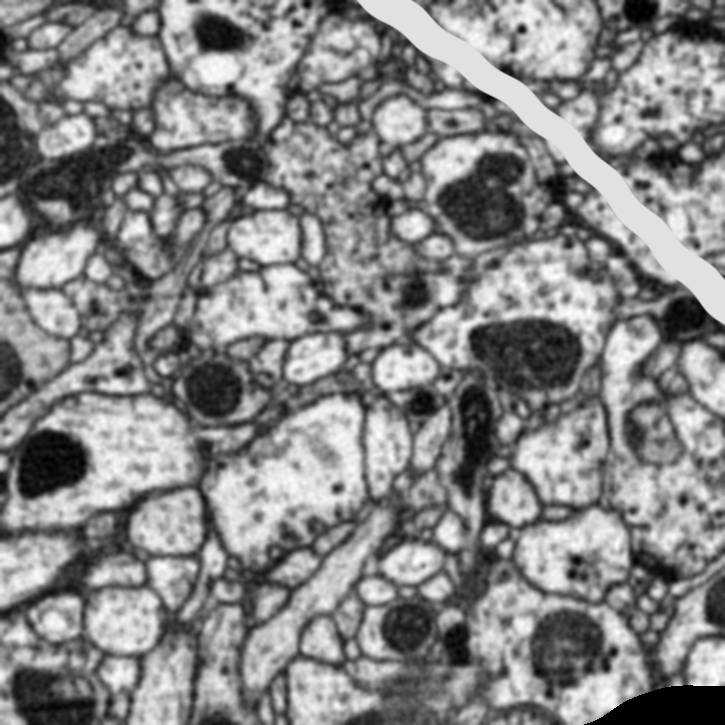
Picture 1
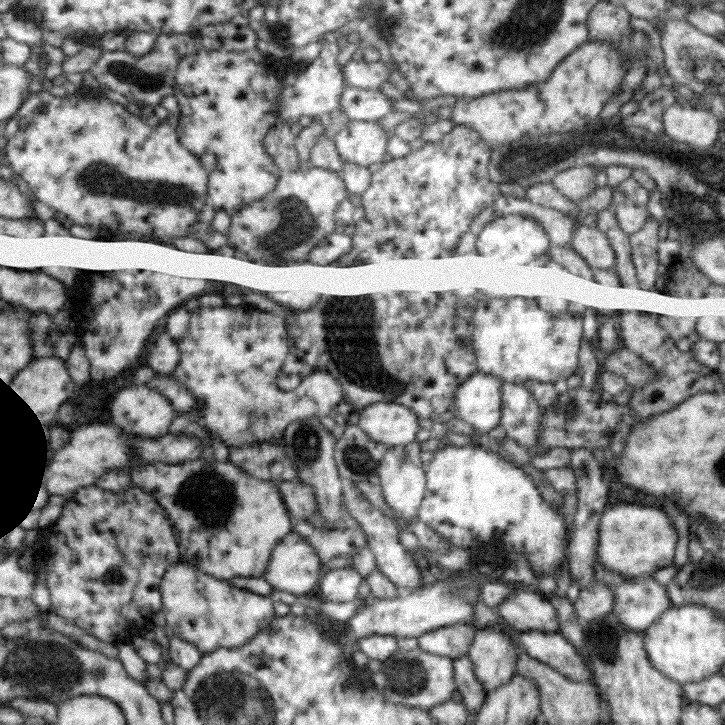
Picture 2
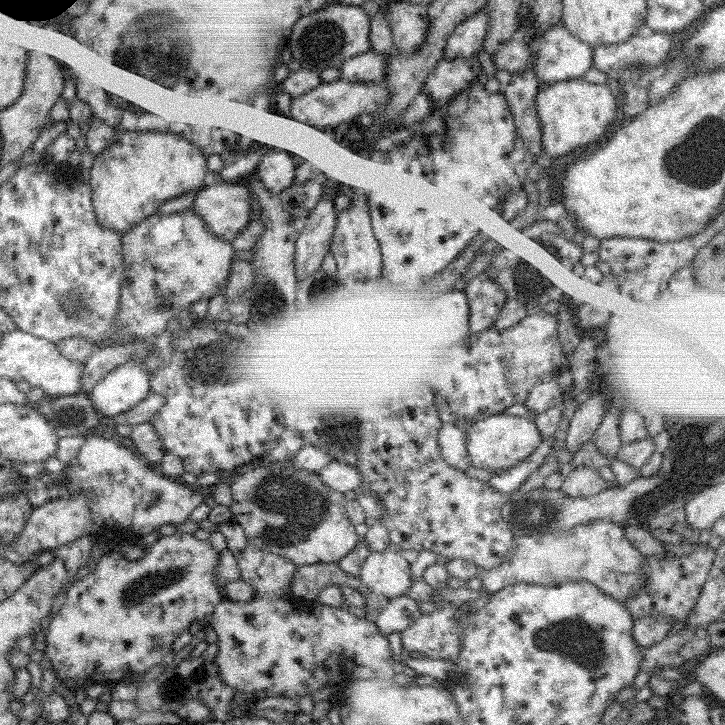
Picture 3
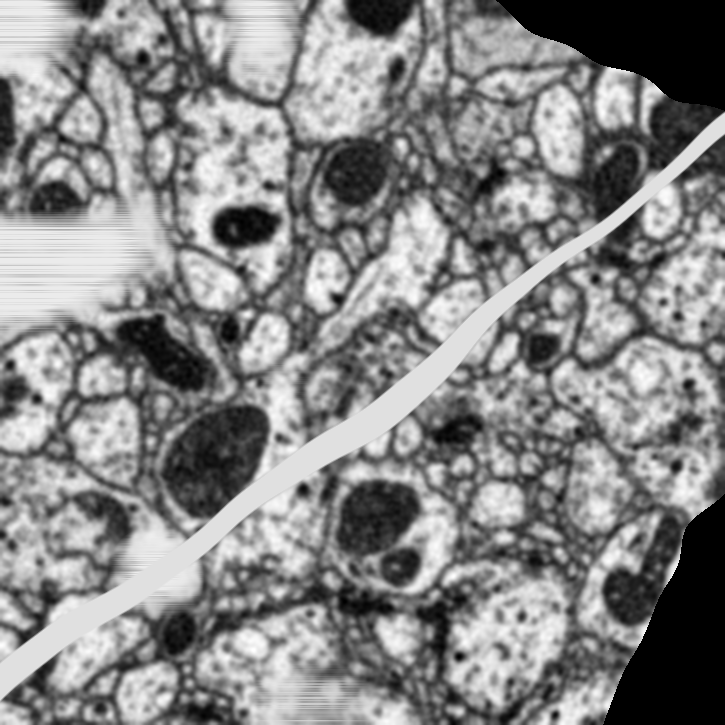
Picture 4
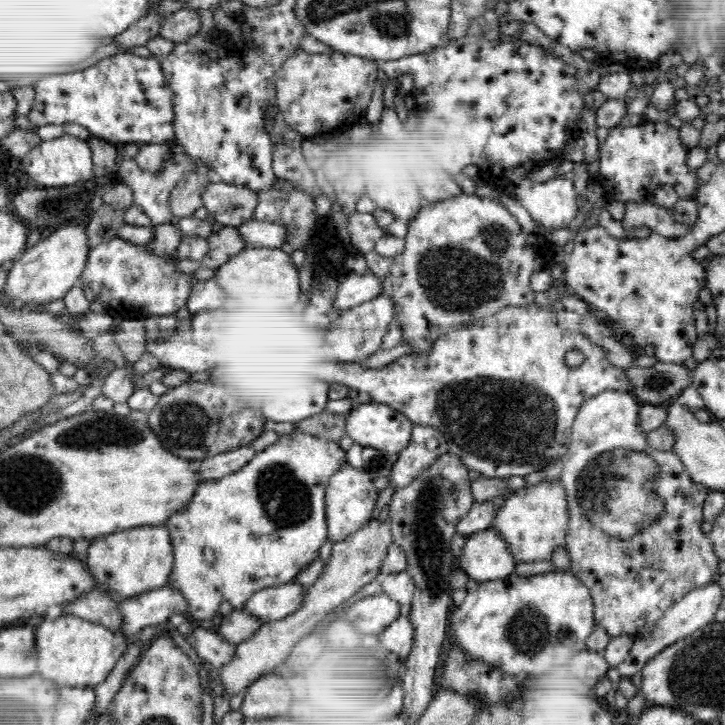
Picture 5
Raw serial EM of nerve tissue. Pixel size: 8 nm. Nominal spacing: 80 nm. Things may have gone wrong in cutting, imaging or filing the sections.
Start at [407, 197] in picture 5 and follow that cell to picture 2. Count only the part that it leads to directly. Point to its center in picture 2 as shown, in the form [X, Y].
[362, 143]

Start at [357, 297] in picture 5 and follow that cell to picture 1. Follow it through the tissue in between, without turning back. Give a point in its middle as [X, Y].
[413, 226]

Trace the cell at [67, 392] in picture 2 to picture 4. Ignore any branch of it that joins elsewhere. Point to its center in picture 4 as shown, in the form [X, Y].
[142, 694]

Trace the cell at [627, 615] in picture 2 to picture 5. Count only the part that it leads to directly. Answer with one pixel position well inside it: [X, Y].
[156, 607]

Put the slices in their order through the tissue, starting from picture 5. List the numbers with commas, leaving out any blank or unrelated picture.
5, 4, 1, 3, 2

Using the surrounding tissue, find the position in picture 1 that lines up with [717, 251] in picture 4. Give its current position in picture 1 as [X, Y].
[75, 68]

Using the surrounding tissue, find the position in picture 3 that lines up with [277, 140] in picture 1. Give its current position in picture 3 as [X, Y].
[494, 539]

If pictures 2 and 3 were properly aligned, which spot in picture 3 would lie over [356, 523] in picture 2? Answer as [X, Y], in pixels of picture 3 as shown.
[305, 233]

